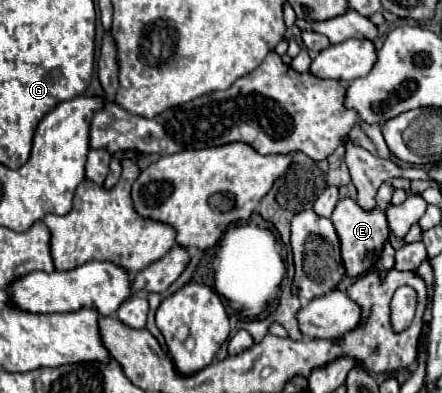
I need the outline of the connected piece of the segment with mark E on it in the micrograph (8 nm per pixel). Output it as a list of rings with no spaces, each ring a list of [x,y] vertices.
[[[344,197],[336,203],[336,209],[334,209],[330,219],[332,219],[334,227],[338,229],[338,237],[342,241],[342,259],[346,265],[346,277],[364,275],[370,269],[370,265],[378,259],[378,253],[380,253],[384,241],[388,239],[386,213],[380,207],[366,211],[358,205],[356,199]]]

